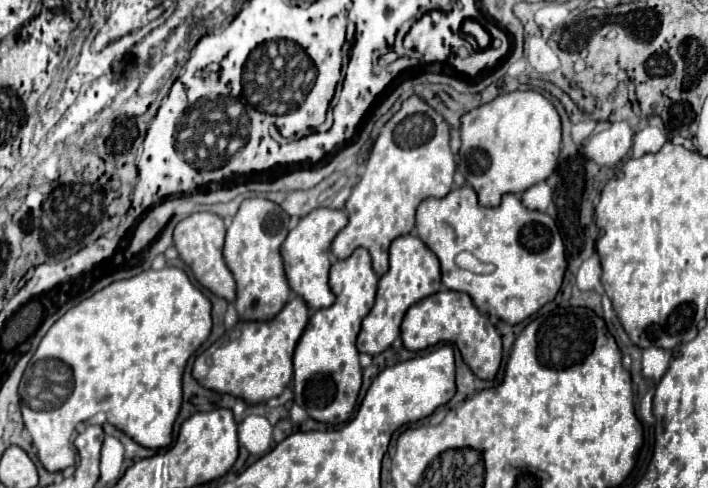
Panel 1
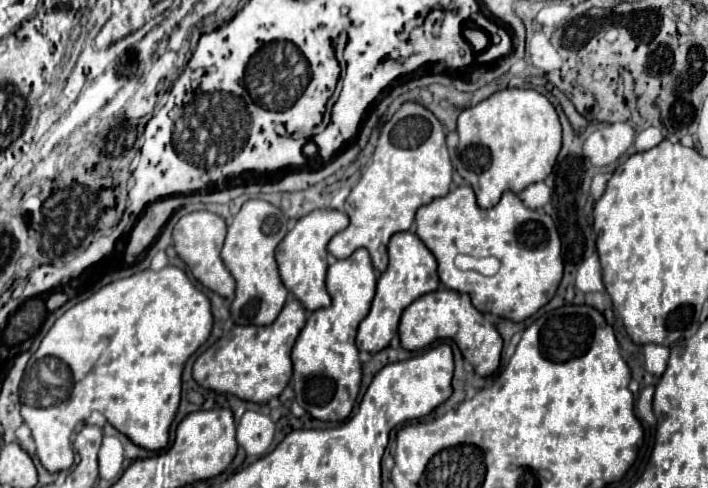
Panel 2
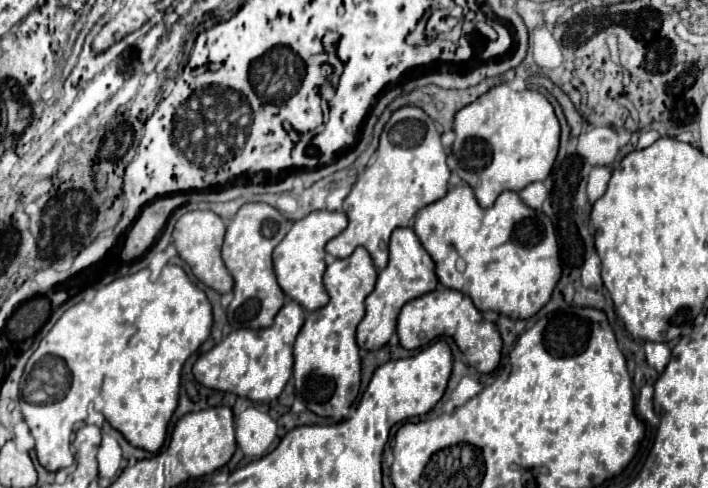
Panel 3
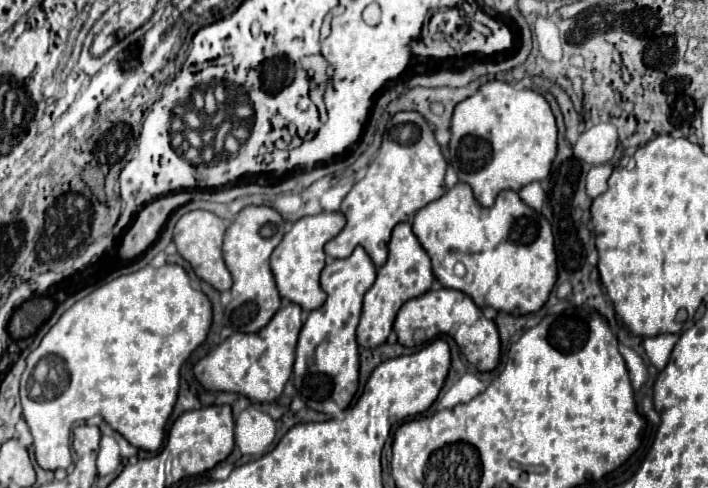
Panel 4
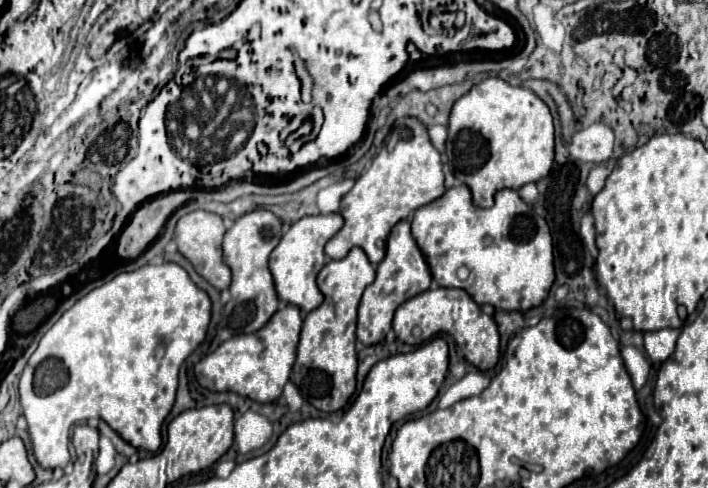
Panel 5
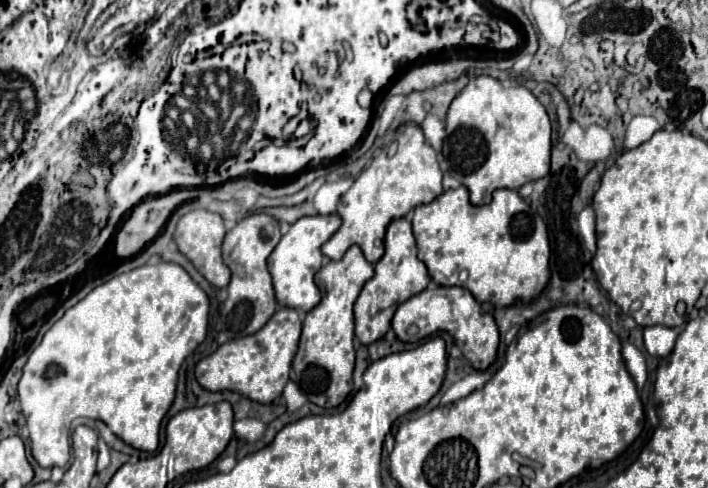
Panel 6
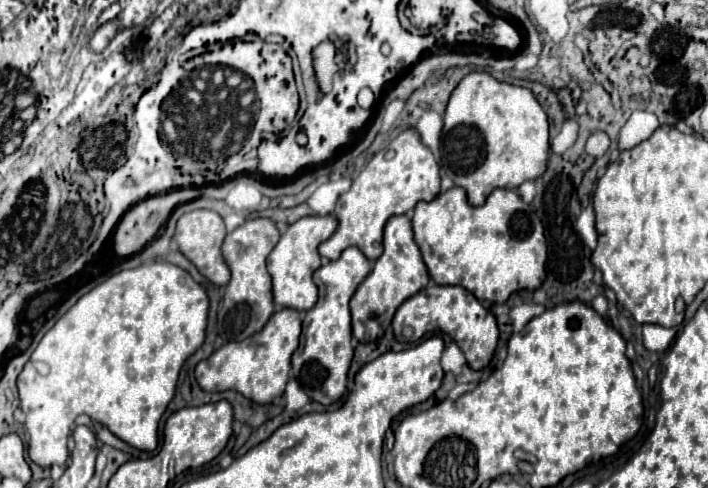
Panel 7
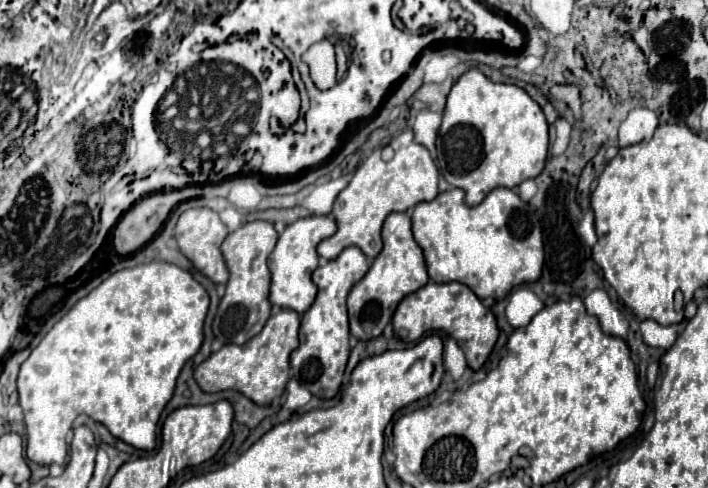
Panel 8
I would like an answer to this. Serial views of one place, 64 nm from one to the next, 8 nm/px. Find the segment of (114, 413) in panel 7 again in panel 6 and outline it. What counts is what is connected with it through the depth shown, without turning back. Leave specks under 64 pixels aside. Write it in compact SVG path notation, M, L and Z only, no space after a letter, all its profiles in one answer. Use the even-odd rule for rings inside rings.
M160 262L160 264L144 264L140 268L134 268L130 272L114 276L112 280L108 280L108 282L100 284L98 288L94 288L76 306L72 306L70 310L66 310L66 314L44 334L40 346L30 354L30 358L28 358L28 362L26 362L26 366L22 370L20 382L18 382L18 396L20 396L20 404L22 404L22 414L26 416L26 426L30 430L30 446L32 446L34 460L42 468L54 468L54 466L66 466L68 464L68 460L70 460L70 440L68 436L70 436L71 424L74 418L98 418L118 438L122 438L126 444L130 444L130 446L146 452L156 451L158 449L160 422L162 422L164 414L168 412L168 408L170 408L170 404L174 400L178 370L180 370L182 362L186 360L186 356L192 354L192 350L196 350L198 344L204 342L204 338L206 338L206 330L208 330L208 308L210 308L210 302L208 302L206 292L188 276L188 272L182 266L172 264L172 262Z

